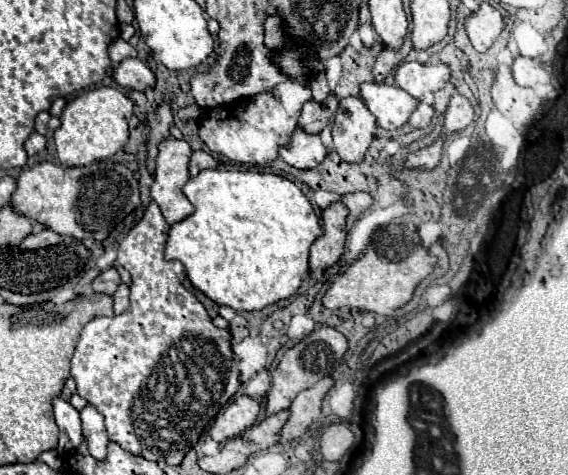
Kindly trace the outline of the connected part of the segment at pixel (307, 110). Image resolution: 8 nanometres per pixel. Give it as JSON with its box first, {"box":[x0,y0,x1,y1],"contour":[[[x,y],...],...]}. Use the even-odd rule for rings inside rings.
{"box":[299,94,339,134],"contour":[[[329,94],[325,98],[325,102],[315,102],[315,100],[307,100],[303,104],[301,116],[299,116],[299,126],[303,130],[309,130],[311,134],[319,134],[335,116],[339,102],[335,98],[335,94]]]}

